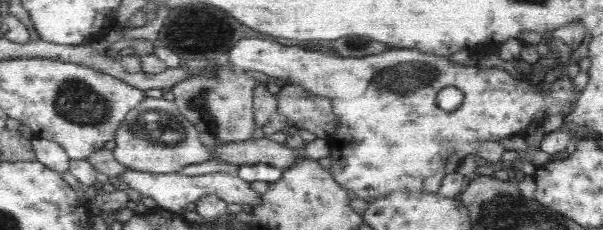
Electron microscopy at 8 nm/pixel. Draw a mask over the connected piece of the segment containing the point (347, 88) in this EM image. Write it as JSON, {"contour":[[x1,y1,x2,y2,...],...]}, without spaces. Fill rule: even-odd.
{"contour":[[243,38,222,58,244,71,255,70,269,77,285,79,286,84,299,85,311,93,330,98,332,112,338,117,335,134,326,137,332,162,330,172,341,187,368,203,393,191,437,193,443,178,457,172,466,156,475,156,481,141,500,142,505,137,523,134,533,120,537,120,539,113,560,119,565,106,569,106,576,95,574,79,568,77,566,71,551,84,542,81,530,85,528,79,515,79,498,67,453,64,447,56,435,58,419,50,391,49,373,56,337,58,323,52,307,52,297,46,281,46,263,38],[448,86,455,86,464,94,463,104,454,112,437,106,437,94]]}

